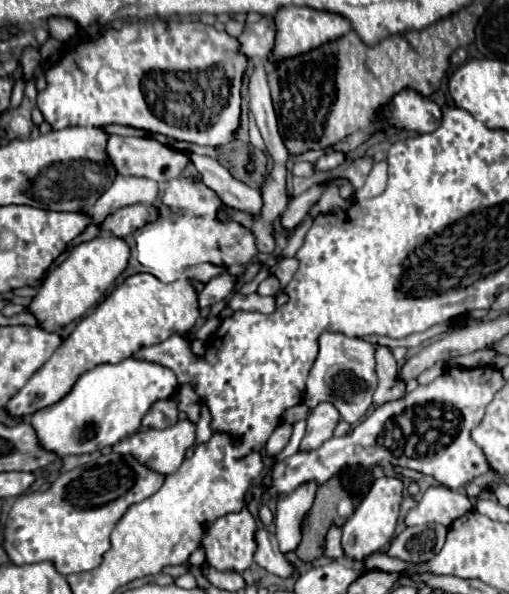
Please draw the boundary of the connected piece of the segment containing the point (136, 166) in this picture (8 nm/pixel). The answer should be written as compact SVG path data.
M111 135L109 143L107 143L107 153L117 169L119 175L135 175L135 177L147 177L151 181L155 181L159 185L157 191L157 201L159 197L163 197L163 181L179 177L183 173L183 169L191 163L189 151L183 149L173 149L167 147L163 143L159 143L157 139L147 139L147 137L121 137L121 135Z

